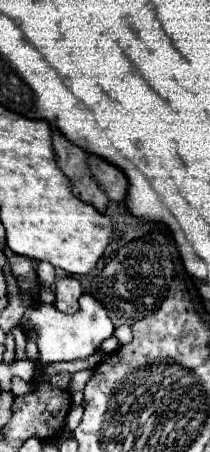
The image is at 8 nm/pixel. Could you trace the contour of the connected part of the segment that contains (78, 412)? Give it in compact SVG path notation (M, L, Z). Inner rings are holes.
M77 406L71 408L69 411L66 421L65 421L65 426L69 429L74 431L76 427L78 427L80 421L82 420L84 413L84 409L82 406Z

